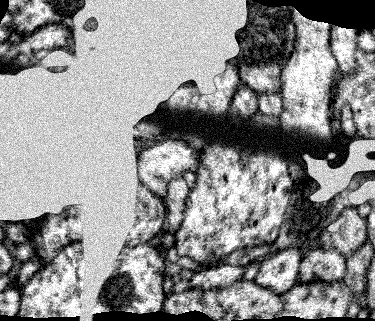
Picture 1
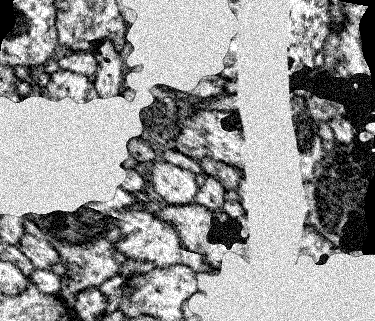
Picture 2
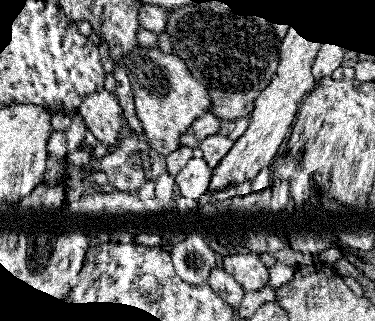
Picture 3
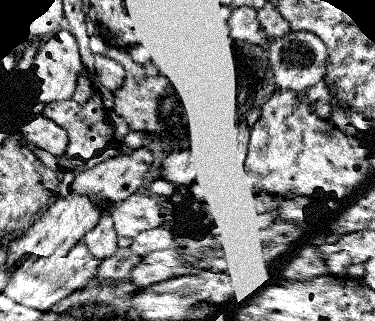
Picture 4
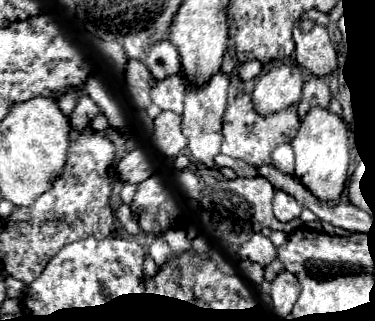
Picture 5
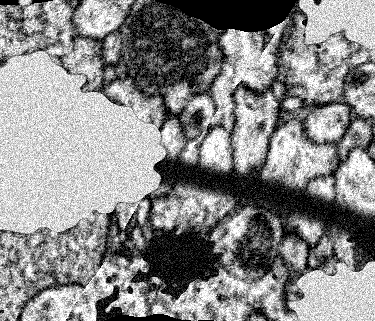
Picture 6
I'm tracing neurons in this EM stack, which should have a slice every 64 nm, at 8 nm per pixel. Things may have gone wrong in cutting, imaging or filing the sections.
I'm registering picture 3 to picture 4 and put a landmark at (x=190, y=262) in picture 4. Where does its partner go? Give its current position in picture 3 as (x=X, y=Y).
(x=151, y=144)

